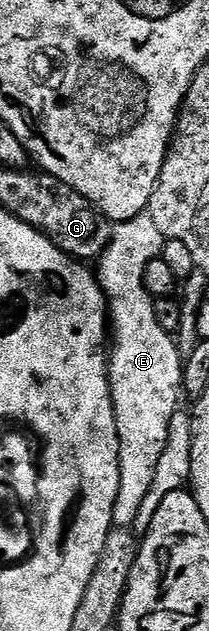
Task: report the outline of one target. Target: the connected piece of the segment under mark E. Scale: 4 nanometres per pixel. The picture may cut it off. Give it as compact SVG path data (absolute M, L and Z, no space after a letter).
M145 212L134 216L129 222L121 222L113 229L112 240L107 249L98 259L98 277L100 279L100 287L104 290L104 296L108 299L108 307L110 309L110 330L114 335L114 349L110 354L110 363L108 366L108 382L112 386L112 403L114 404L114 412L116 413L116 423L118 424L118 436L120 437L120 492L116 507L114 508L113 523L120 528L132 528L135 524L135 517L138 516L139 510L143 506L148 494L152 488L157 485L157 474L159 472L159 461L162 454L167 448L167 440L171 432L171 421L177 411L181 409L180 398L182 399L182 387L184 385L184 371L186 367L185 359L182 357L179 347L177 346L177 339L173 335L168 334L165 328L162 328L156 315L156 303L154 295L148 289L148 267L161 257L164 253L164 245L166 243L165 236L158 230L158 224L154 224L151 214Z

